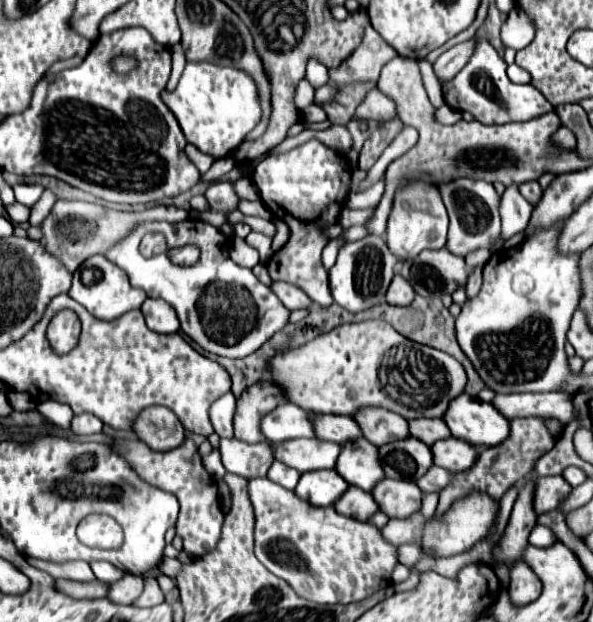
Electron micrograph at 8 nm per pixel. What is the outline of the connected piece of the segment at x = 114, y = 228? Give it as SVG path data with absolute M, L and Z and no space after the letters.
M58 200L48 214L48 218L42 222L42 234L46 242L46 250L56 256L70 272L74 272L86 258L94 254L104 254L106 248L112 248L130 232L130 228L136 228L138 224L144 224L144 220L164 220L164 222L182 222L188 218L186 210L180 210L176 206L154 206L140 212L124 212L124 210L110 210L98 204L80 202L80 200Z

